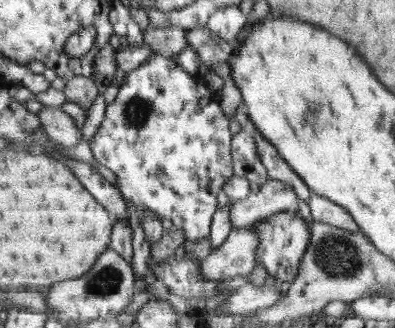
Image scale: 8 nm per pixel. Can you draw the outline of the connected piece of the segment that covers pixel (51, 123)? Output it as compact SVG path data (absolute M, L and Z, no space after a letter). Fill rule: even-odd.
M44 106L38 115L48 135L56 144L64 145L67 150L76 147L84 139L82 129L79 129L75 119L61 106Z

